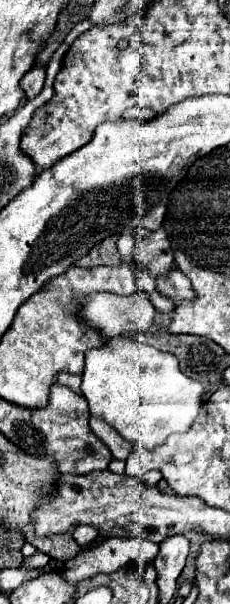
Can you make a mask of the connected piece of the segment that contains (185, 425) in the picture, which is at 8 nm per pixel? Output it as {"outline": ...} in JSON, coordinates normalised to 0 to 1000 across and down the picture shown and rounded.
{"outline":[[[539,556],[461,560],[452,573],[400,576],[374,583],[374,606],[357,619],[357,652],[383,662],[391,685],[409,692],[443,692],[539,728],[574,735],[609,735],[643,745],[704,735],[757,715],[809,715],[887,669],[887,639],[783,616],[774,593],[757,586],[678,579],[643,570],[591,566]]]}

